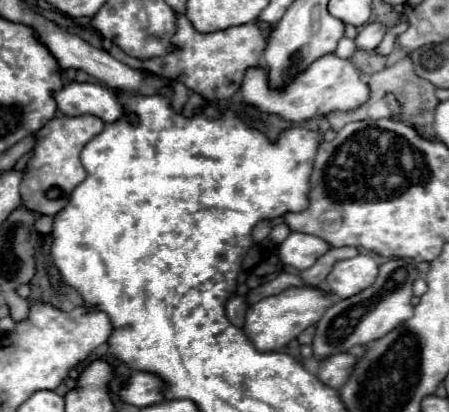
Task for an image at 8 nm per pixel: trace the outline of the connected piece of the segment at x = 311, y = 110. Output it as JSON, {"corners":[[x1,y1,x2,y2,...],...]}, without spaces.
{"corners":[[335,53,319,57,313,61,283,93,275,93,275,89,267,89,267,77,263,77,263,67,247,69,241,85,241,95,245,105,255,105,261,113,273,113,281,119,301,123,313,117,325,117,329,111,351,111,363,105,369,99,369,87,359,79,357,67,349,59,339,59]]}

